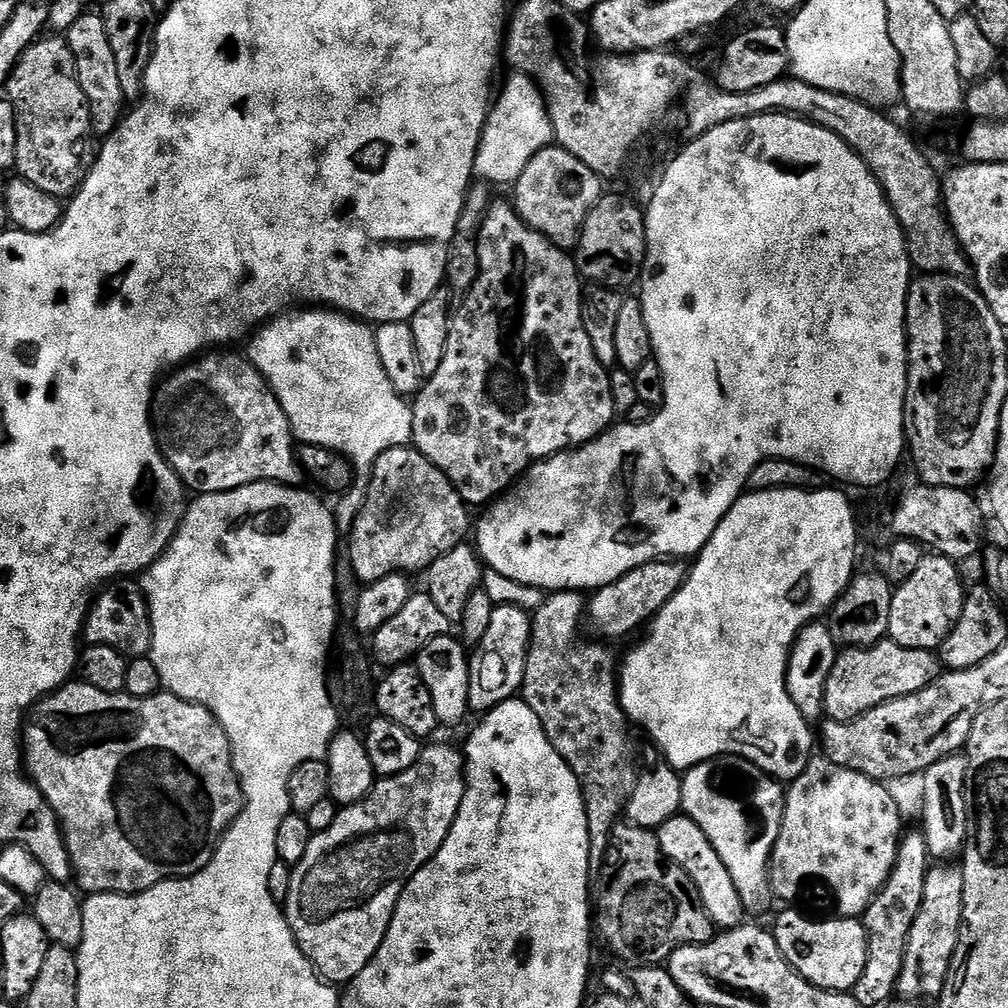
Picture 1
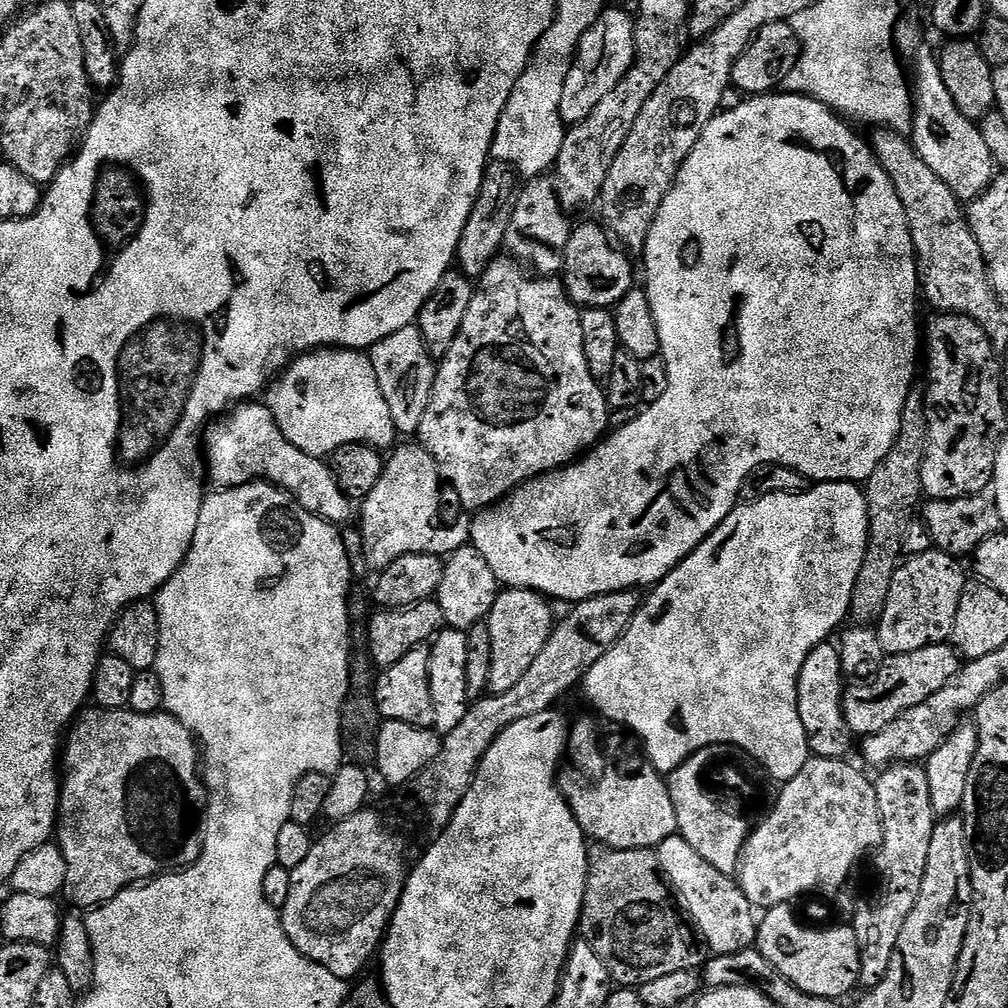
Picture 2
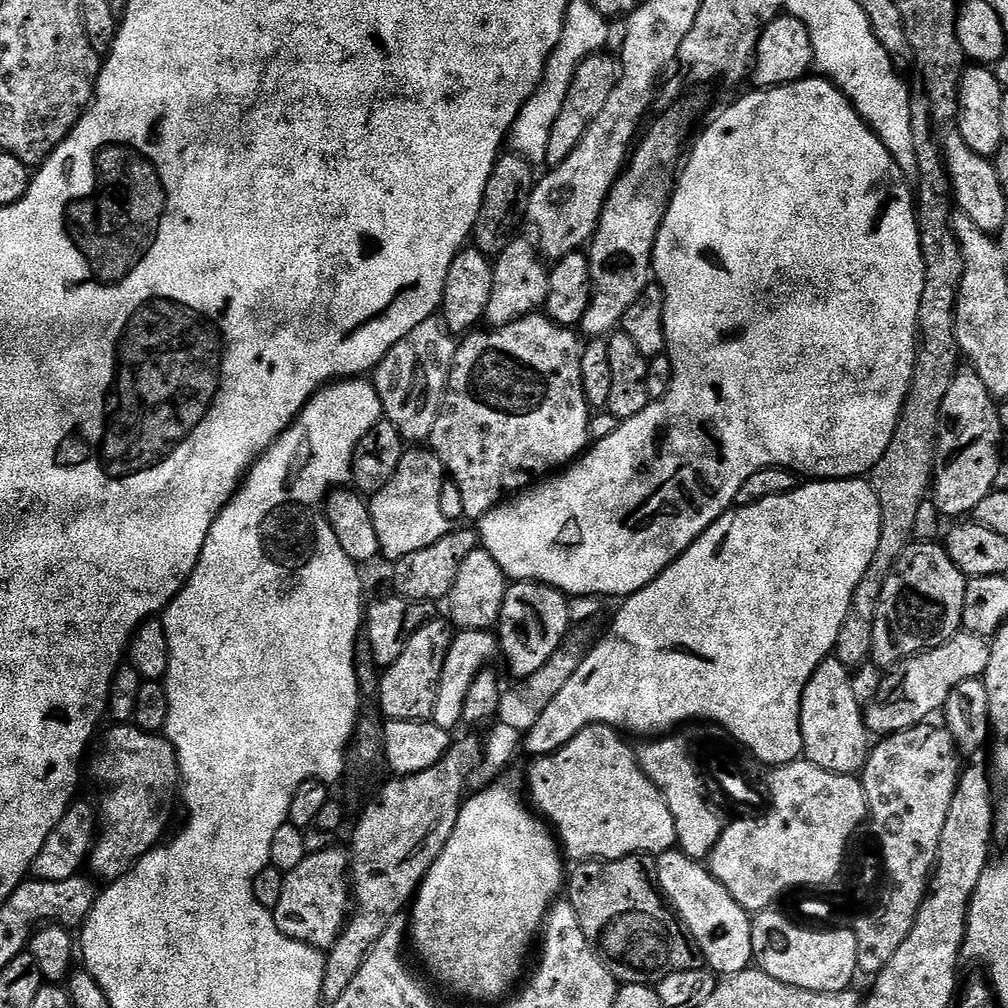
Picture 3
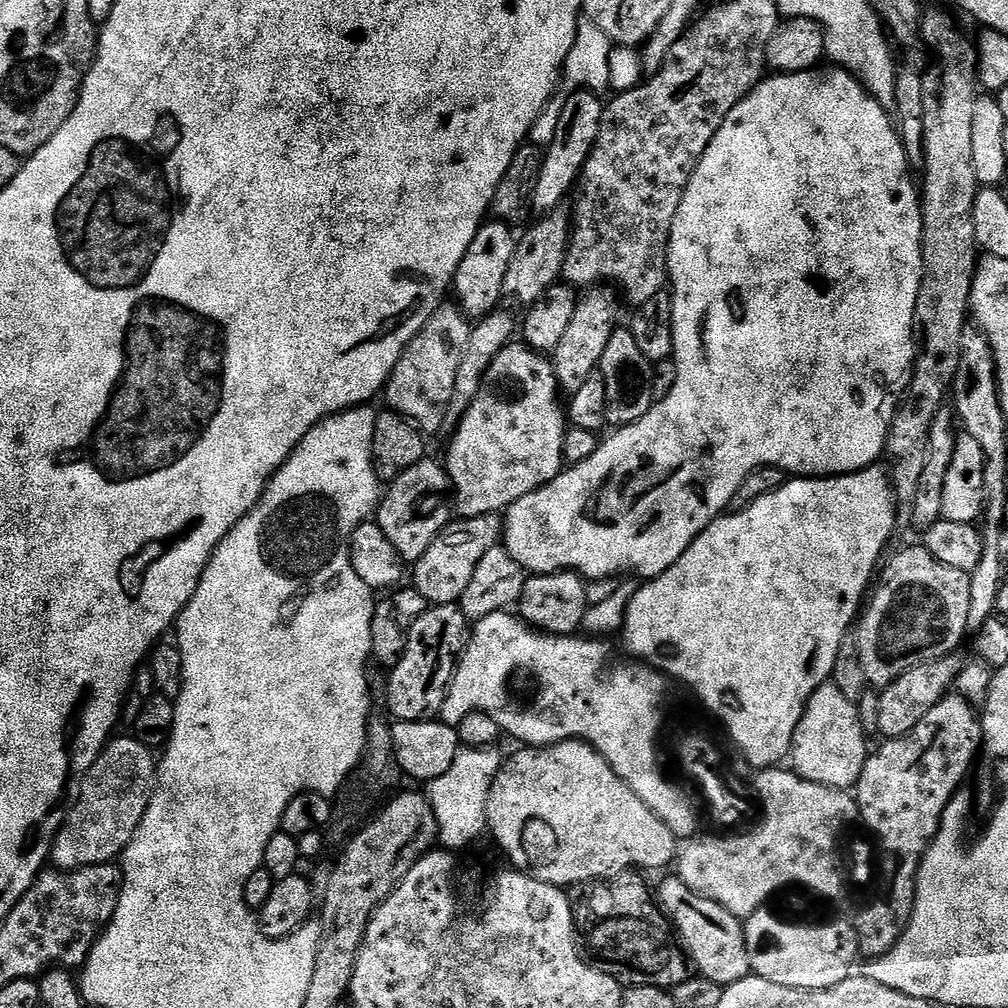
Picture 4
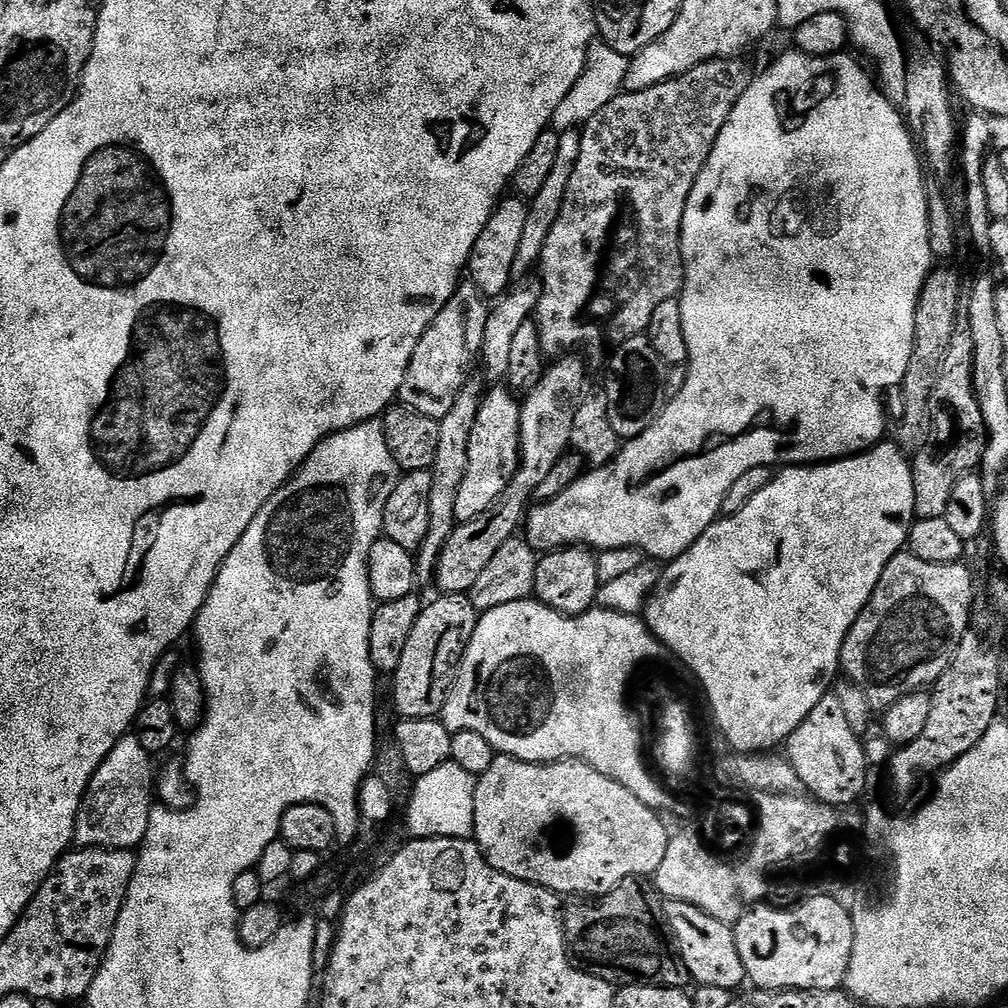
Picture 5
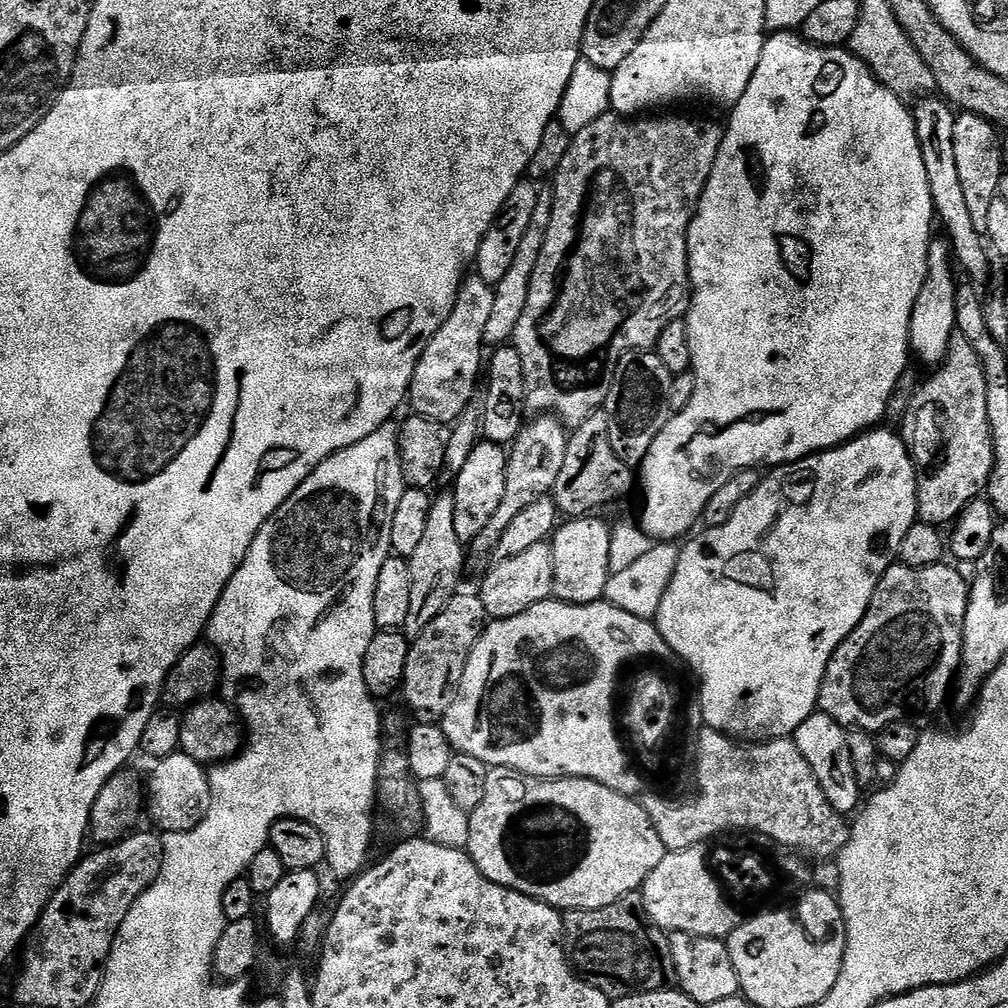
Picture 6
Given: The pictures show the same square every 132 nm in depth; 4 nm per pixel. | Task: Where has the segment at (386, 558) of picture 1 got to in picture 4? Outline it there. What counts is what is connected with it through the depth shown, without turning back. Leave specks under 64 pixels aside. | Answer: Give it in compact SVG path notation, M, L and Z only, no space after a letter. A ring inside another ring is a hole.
M431 458L419 460L410 470L387 485L375 513L375 523L379 524L382 534L390 538L394 550L398 550L400 559L414 562L430 550L430 542L450 522L450 508L444 505L444 491L449 491L450 481L443 463Z

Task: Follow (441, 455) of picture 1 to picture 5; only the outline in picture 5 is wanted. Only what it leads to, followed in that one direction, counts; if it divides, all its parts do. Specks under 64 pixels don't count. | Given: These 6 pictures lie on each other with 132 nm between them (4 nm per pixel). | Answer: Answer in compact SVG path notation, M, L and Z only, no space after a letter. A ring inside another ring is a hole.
M496 386L480 404L474 430L470 430L470 462L466 462L466 478L462 478L462 486L458 486L458 502L454 502L457 521L473 520L493 508L520 469L521 401L515 398L507 387Z

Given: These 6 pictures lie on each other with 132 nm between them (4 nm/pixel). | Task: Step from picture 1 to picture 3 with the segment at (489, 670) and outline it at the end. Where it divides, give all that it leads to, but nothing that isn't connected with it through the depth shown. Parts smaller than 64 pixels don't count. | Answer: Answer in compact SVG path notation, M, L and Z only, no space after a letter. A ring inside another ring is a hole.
M521 580L509 587L498 625L498 652L519 678L530 678L559 650L570 632L569 597L549 584Z

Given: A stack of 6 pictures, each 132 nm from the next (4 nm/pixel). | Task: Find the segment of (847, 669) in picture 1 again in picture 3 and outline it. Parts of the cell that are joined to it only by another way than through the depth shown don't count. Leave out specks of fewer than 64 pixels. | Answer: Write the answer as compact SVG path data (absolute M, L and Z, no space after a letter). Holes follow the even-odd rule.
M961 630L951 636L942 646L928 648L924 652L907 656L899 664L887 669L878 694L874 694L874 702L870 702L864 708L864 725L867 726L869 733L876 735L877 732L877 737L883 738L912 728L916 724L931 721L935 717L932 715L935 712L937 715L943 709L946 698L950 698L950 690L954 690L954 686L959 686L967 680L978 680L983 677L986 666L990 662L991 649L992 645L985 637Z

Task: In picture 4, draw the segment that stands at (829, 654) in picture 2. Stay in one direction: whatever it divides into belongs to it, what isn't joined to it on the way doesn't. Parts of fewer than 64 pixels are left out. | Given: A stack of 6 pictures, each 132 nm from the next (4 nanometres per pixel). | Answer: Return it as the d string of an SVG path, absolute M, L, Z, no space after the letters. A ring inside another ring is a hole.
M834 683L823 684L814 690L806 710L794 730L790 753L791 771L804 780L818 782L818 786L830 786L845 790L855 789L870 755L869 737L860 721L857 701L846 698Z

